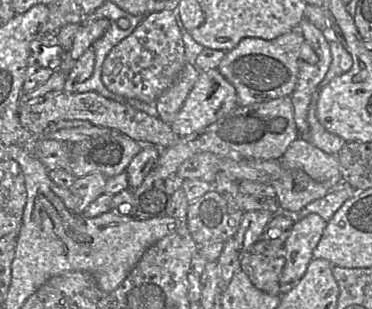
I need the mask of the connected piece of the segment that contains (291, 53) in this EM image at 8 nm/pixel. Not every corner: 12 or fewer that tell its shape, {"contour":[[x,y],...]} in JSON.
{"contour":[[302,32],[245,38],[218,70],[237,106],[290,96]]}

